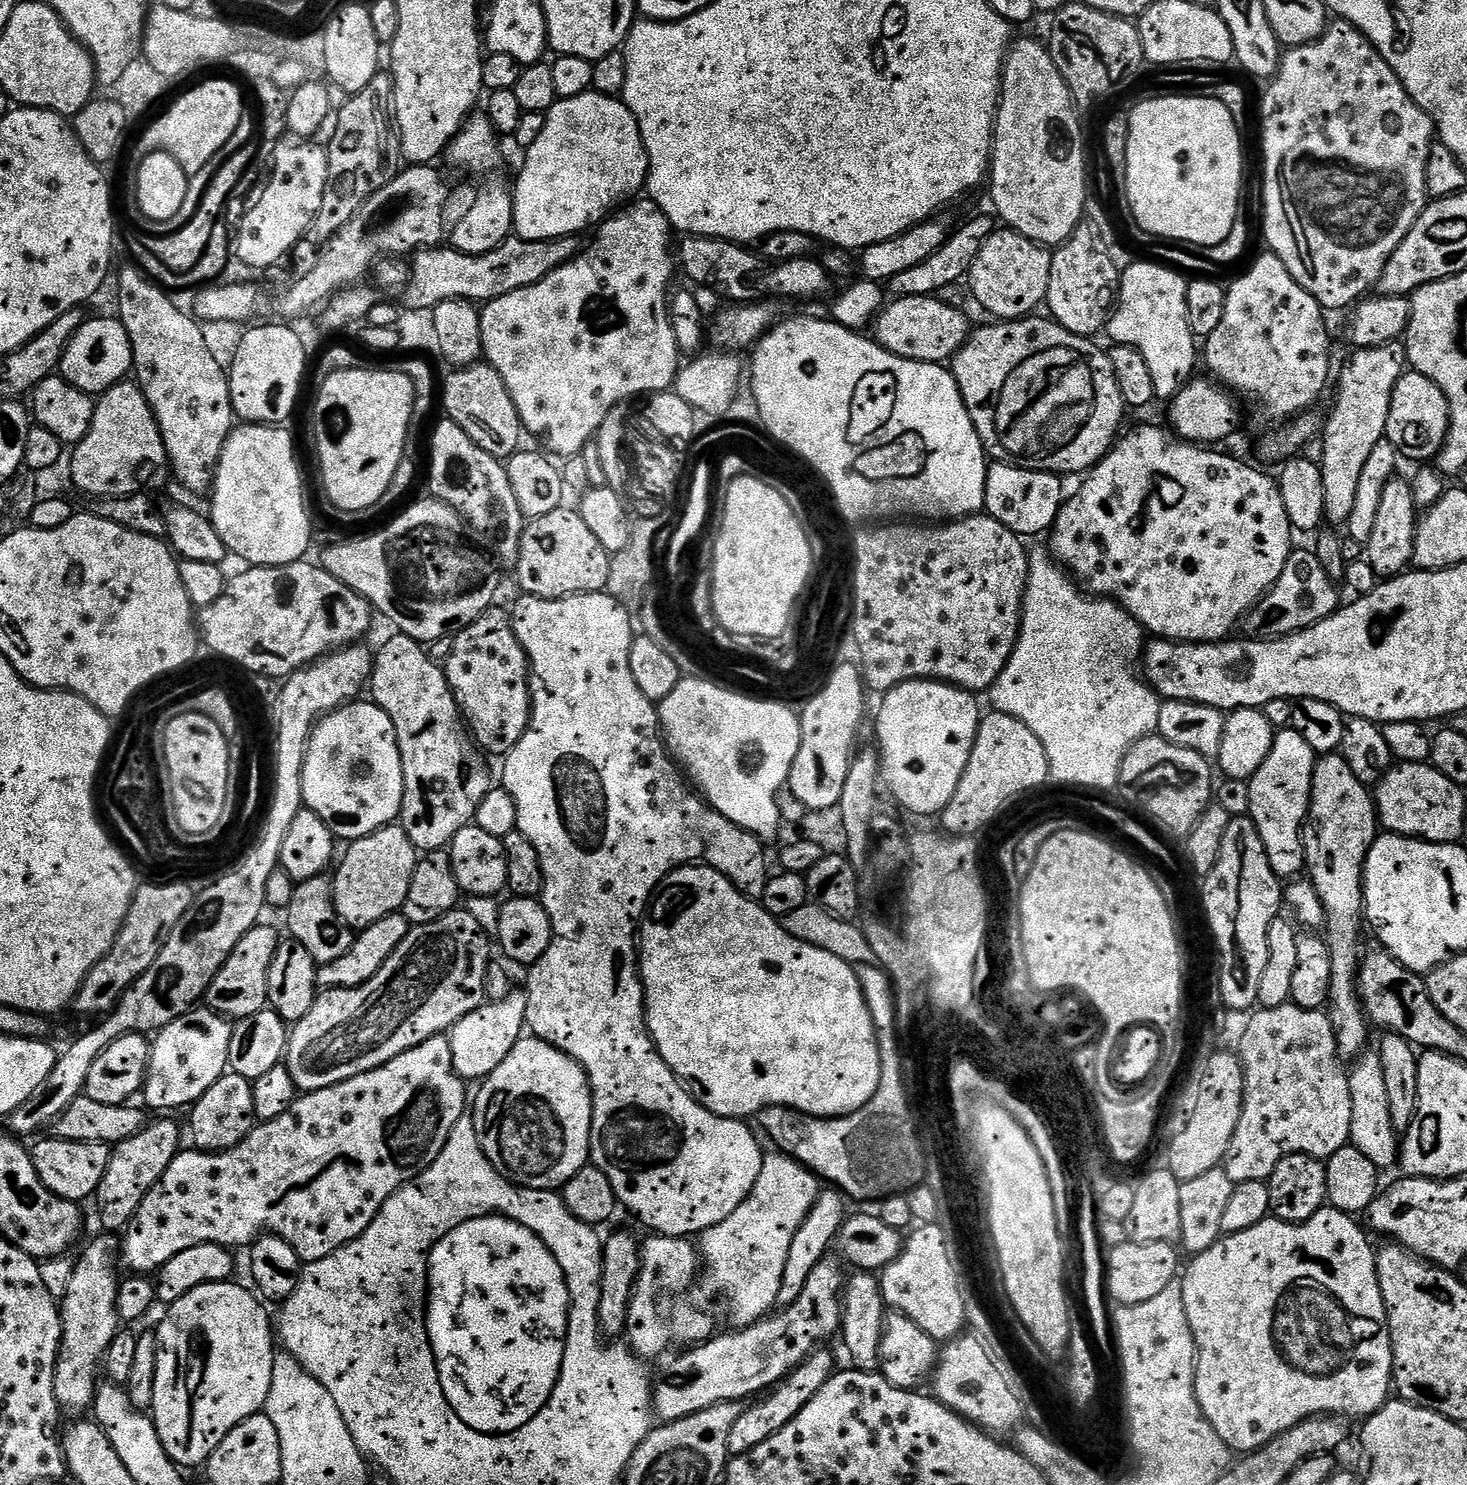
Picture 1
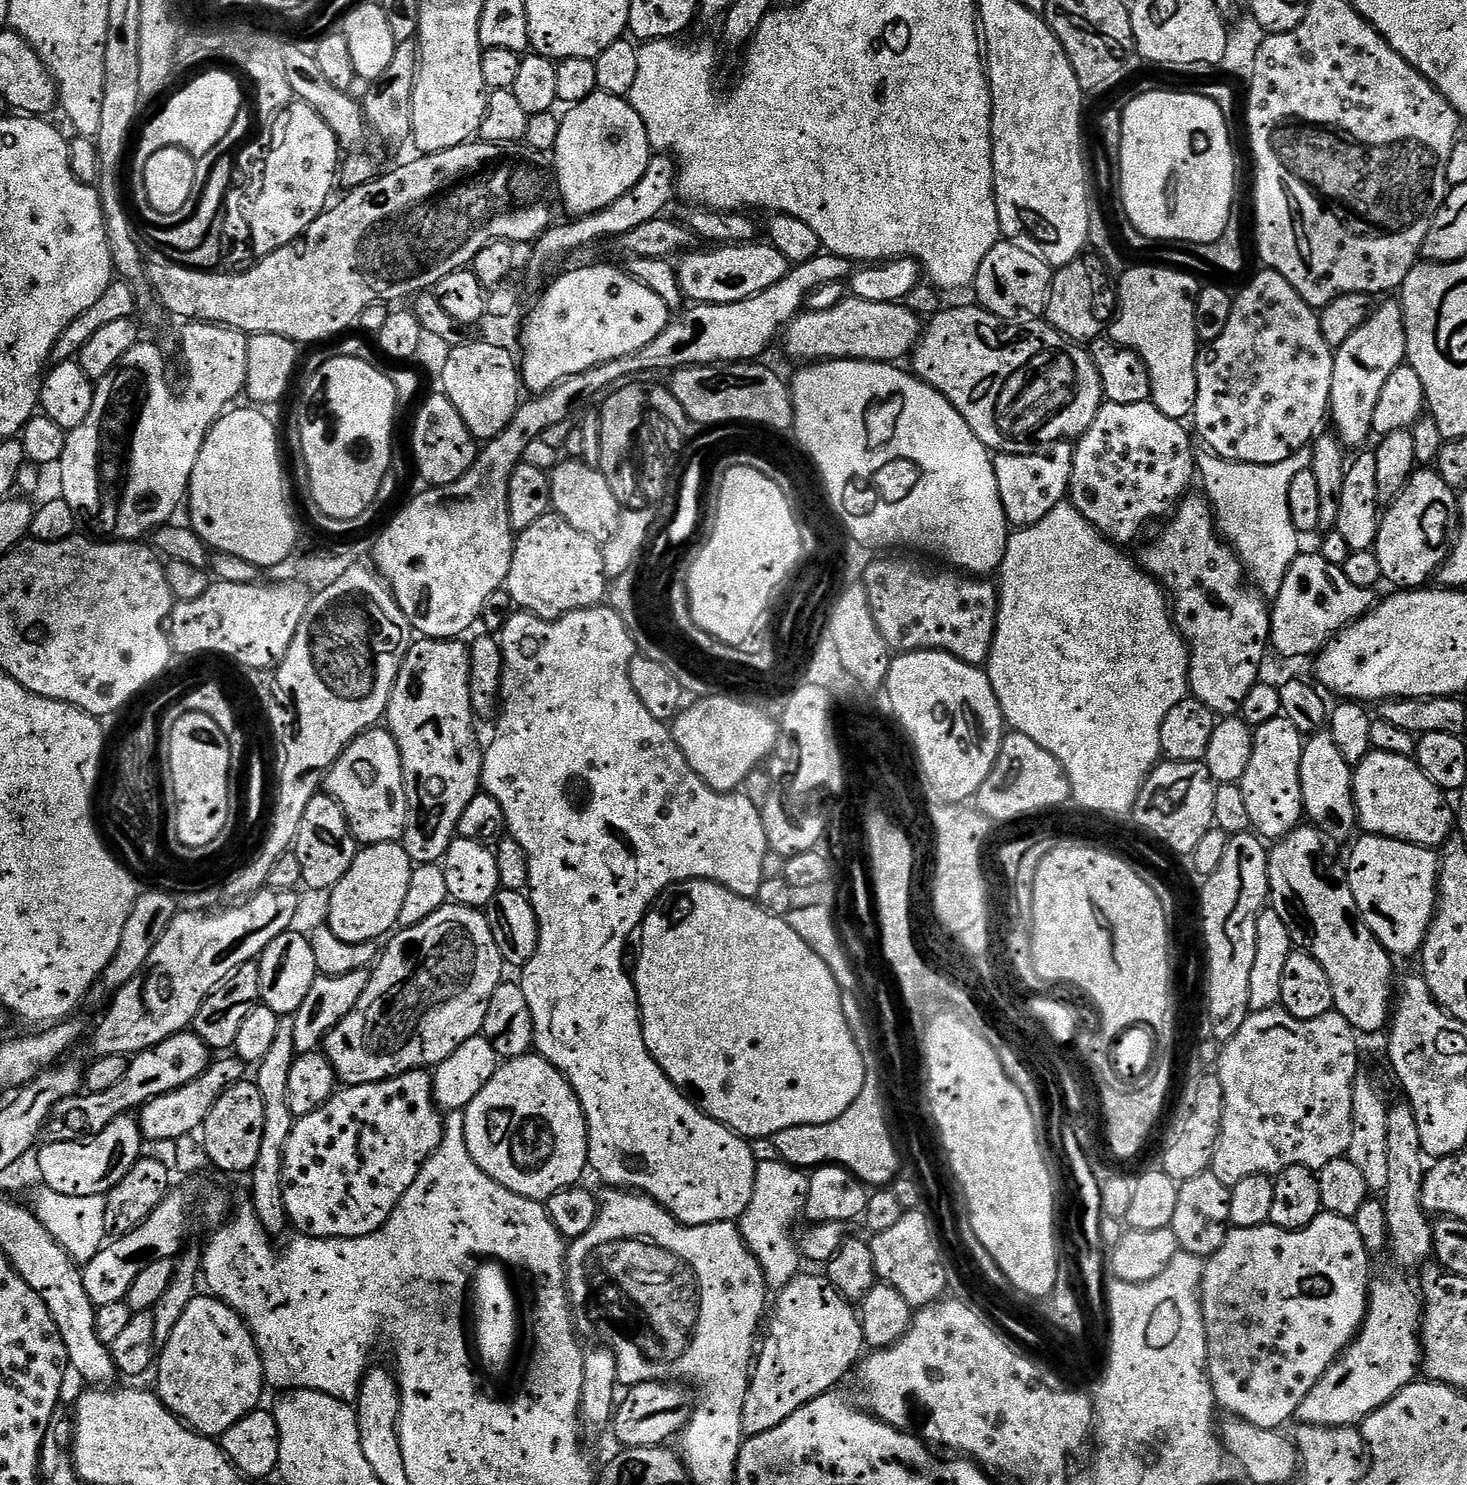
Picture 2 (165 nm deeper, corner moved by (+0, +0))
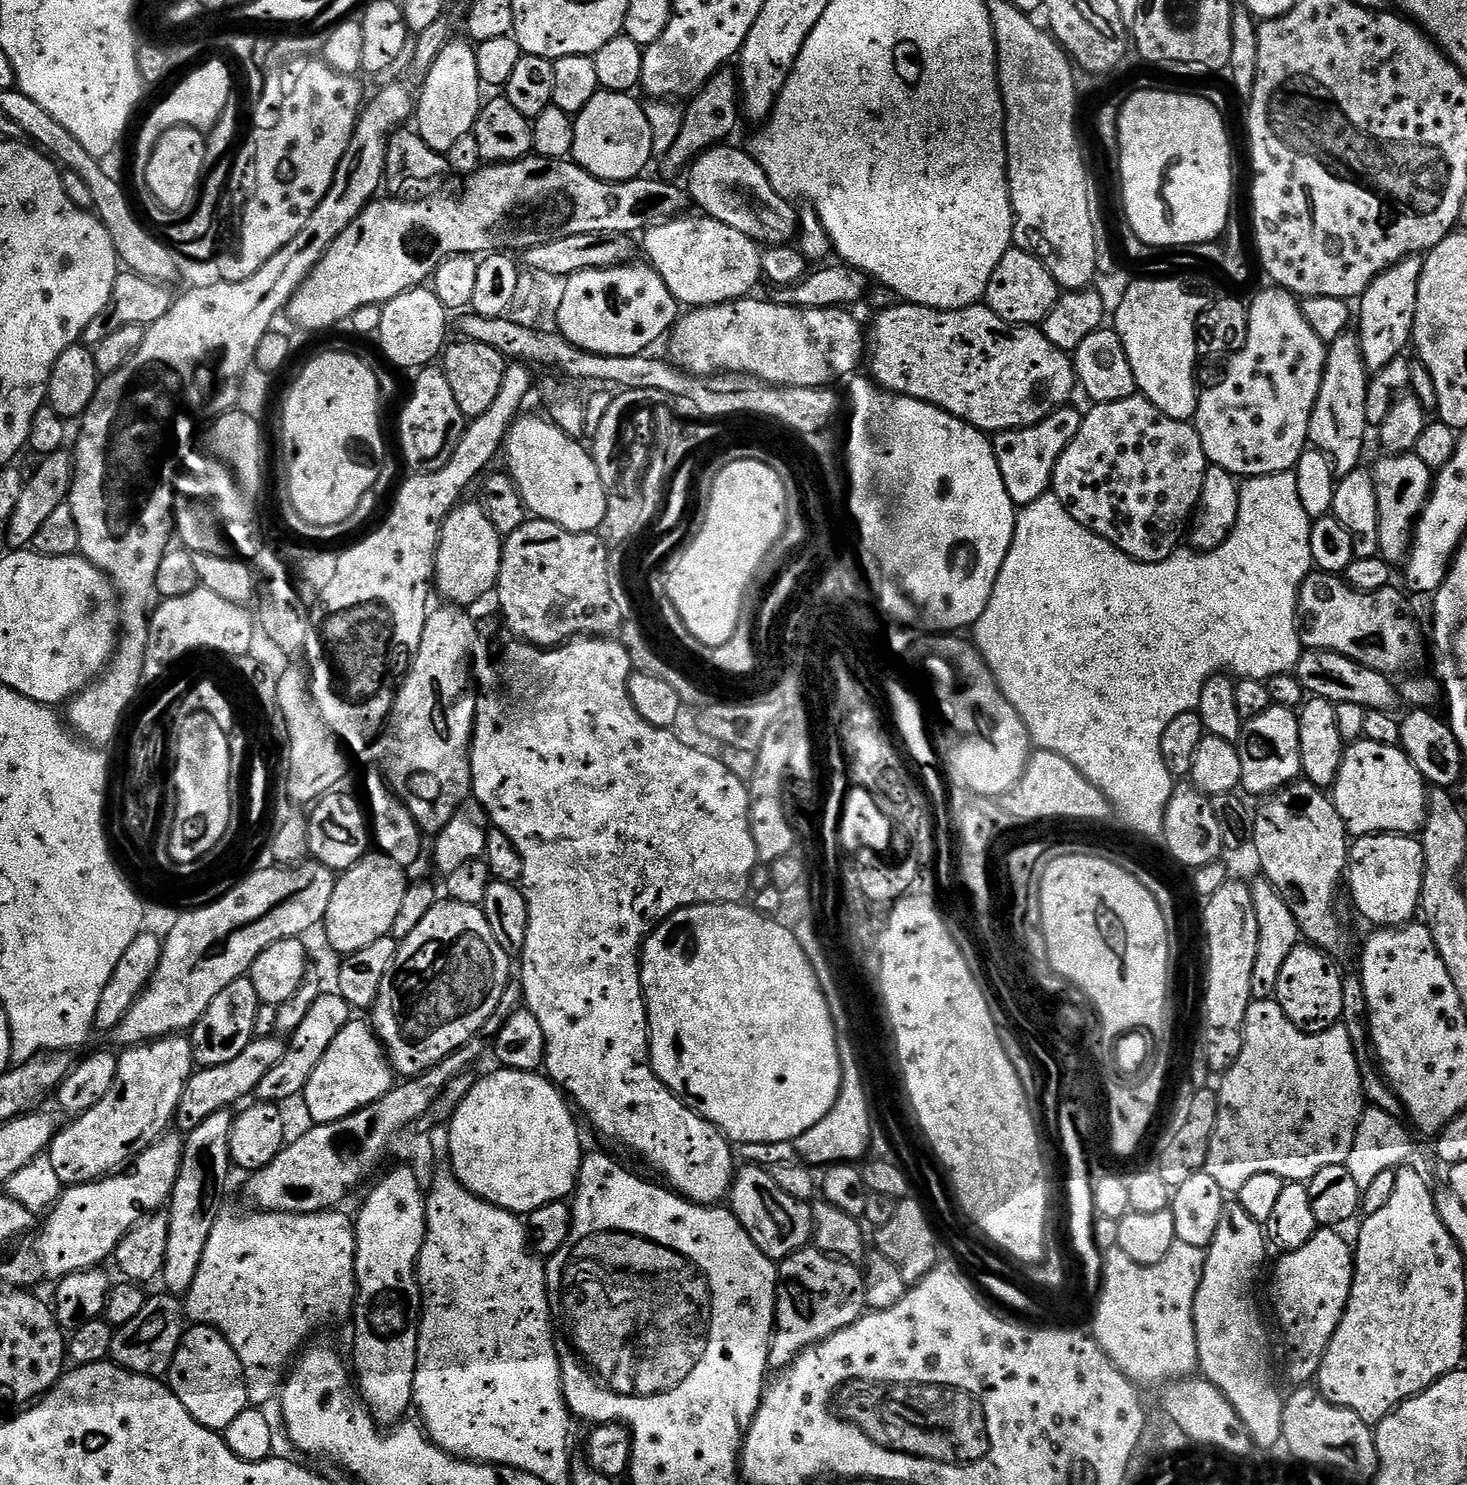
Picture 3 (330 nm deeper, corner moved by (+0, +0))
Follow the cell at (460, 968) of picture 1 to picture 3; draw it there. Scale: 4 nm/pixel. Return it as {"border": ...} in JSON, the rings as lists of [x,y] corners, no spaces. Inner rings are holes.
{"border":[[[457,900],[438,902],[434,910],[418,922],[418,927],[399,941],[394,962],[386,978],[382,978],[378,998],[370,1012],[370,1023],[397,1077],[407,1078],[430,1070],[430,1066],[442,1062],[442,1058],[470,1042],[472,1036],[480,1035],[486,1018],[494,1014],[506,986],[513,979],[514,964],[512,968],[508,956],[511,956],[509,949],[503,948],[500,940],[494,938],[492,924],[486,922],[483,907],[460,904]]]}

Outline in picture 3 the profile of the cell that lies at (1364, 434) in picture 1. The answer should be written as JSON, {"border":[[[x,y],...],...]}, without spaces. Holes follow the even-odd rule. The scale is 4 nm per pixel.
{"border":[[[1419,255],[1408,256],[1382,274],[1378,274],[1374,282],[1370,282],[1368,289],[1359,296],[1358,335],[1364,365],[1369,373],[1382,370],[1386,362],[1401,355],[1405,351],[1404,347],[1409,347],[1418,306],[1418,282],[1423,269],[1424,262]]]}

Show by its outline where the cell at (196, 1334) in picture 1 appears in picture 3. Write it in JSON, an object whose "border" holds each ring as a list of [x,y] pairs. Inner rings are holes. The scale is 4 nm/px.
{"border":[[[197,1324],[189,1327],[180,1340],[178,1350],[174,1354],[174,1362],[168,1367],[166,1383],[172,1393],[190,1410],[193,1418],[202,1426],[210,1427],[211,1424],[220,1424],[224,1428],[242,1414],[244,1408],[249,1407],[248,1387],[244,1381],[242,1362],[238,1362],[238,1354],[234,1354],[234,1346],[226,1342],[226,1338],[216,1328],[209,1328],[207,1324]]]}

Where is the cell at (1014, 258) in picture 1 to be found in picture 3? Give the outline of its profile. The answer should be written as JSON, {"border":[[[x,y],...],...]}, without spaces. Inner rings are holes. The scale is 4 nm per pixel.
{"border":[[[1013,246],[1002,262],[998,262],[994,274],[990,274],[990,286],[984,292],[984,300],[988,308],[1007,324],[1036,326],[1048,317],[1061,295],[1061,289],[1044,263],[1029,252]]]}

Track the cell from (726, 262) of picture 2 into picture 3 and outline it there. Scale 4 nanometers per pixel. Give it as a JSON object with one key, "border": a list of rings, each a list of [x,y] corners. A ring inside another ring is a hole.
{"border":[[[703,214],[692,215],[656,224],[642,236],[642,252],[648,255],[647,263],[660,275],[662,282],[666,282],[677,305],[709,308],[711,304],[728,304],[755,293],[752,291],[764,274],[761,245],[722,222]]]}

